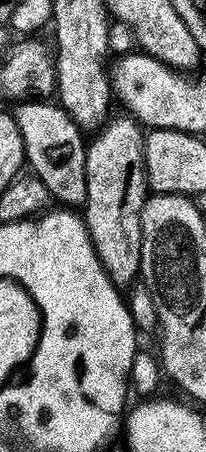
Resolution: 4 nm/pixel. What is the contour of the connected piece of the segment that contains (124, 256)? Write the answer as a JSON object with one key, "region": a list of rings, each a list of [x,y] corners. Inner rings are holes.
{"region":[[[113,118],[95,132],[93,143],[89,142],[85,153],[86,197],[82,206],[84,226],[92,239],[102,269],[118,289],[128,289],[137,282],[140,273],[140,250],[142,249],[142,225],[140,211],[144,208],[146,184],[142,162],[142,127],[136,119]]]}

